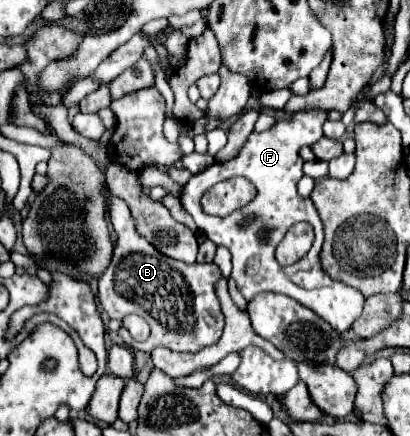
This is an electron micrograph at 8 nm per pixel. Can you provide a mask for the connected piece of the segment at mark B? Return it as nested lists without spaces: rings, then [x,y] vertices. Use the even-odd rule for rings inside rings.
[[[106,192],[110,206],[110,220],[118,234],[114,256],[106,272],[98,280],[98,300],[120,300],[120,320],[126,314],[140,314],[152,328],[146,342],[134,342],[124,338],[124,344],[132,350],[154,350],[156,346],[166,346],[178,352],[198,352],[204,346],[216,344],[225,327],[224,314],[220,312],[220,300],[216,296],[216,284],[222,278],[216,264],[184,264],[172,260],[146,242],[134,230],[134,218],[126,202]],[[120,278],[120,282],[114,282]]]

